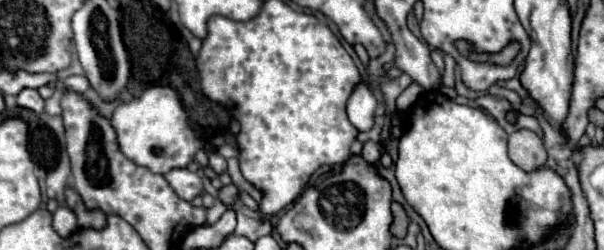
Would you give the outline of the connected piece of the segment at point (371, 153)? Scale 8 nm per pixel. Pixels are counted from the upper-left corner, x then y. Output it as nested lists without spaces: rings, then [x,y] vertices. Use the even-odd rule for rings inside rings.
[[[374,141],[364,143],[362,159],[364,159],[366,163],[378,163],[378,159],[380,159],[380,147],[378,147],[378,143],[374,143]]]

